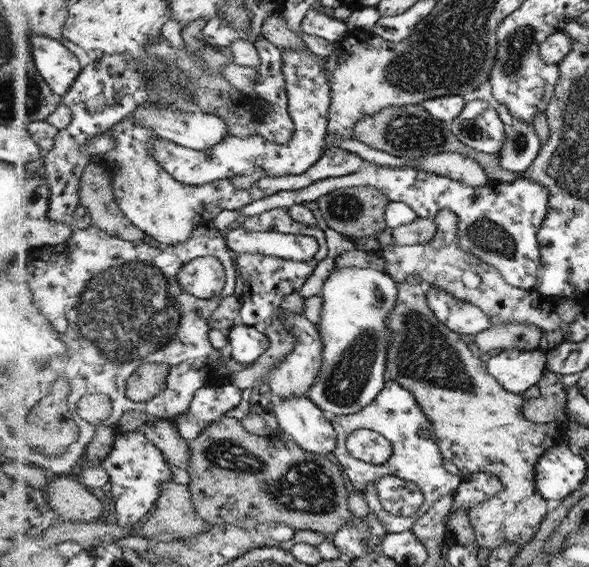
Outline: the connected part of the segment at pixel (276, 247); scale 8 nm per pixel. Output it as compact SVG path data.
M236 226L226 232L234 253L278 255L284 259L306 261L317 252L318 242L313 237L257 232Z

